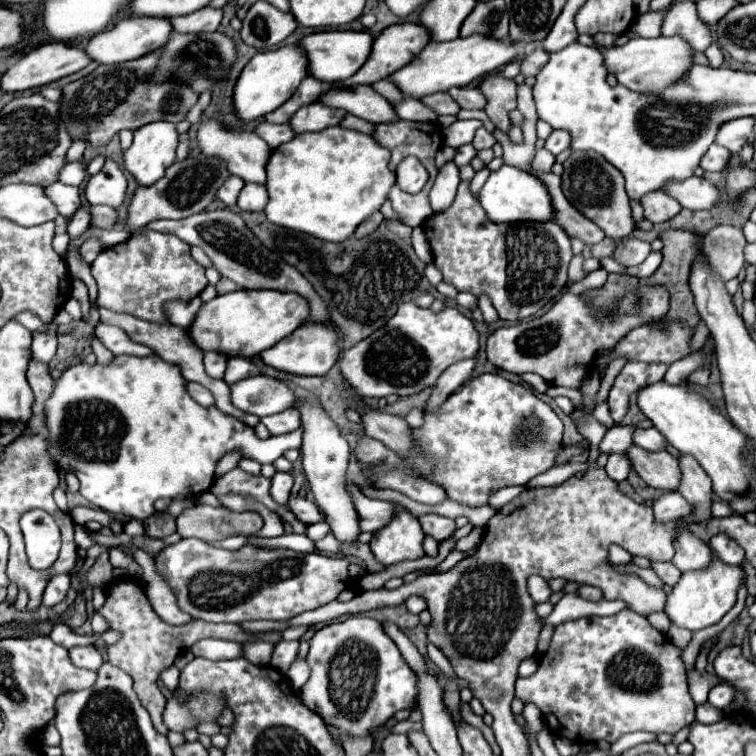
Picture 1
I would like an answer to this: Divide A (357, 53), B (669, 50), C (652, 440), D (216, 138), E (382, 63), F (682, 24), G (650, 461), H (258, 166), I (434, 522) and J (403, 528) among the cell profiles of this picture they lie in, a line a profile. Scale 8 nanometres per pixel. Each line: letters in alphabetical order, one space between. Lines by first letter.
A
B
C
D H
E
F
G
I
J

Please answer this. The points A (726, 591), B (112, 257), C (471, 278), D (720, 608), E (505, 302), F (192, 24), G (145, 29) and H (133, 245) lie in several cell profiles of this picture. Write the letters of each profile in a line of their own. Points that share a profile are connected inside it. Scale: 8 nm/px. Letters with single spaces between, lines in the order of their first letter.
A D
B H
C E
F
G

